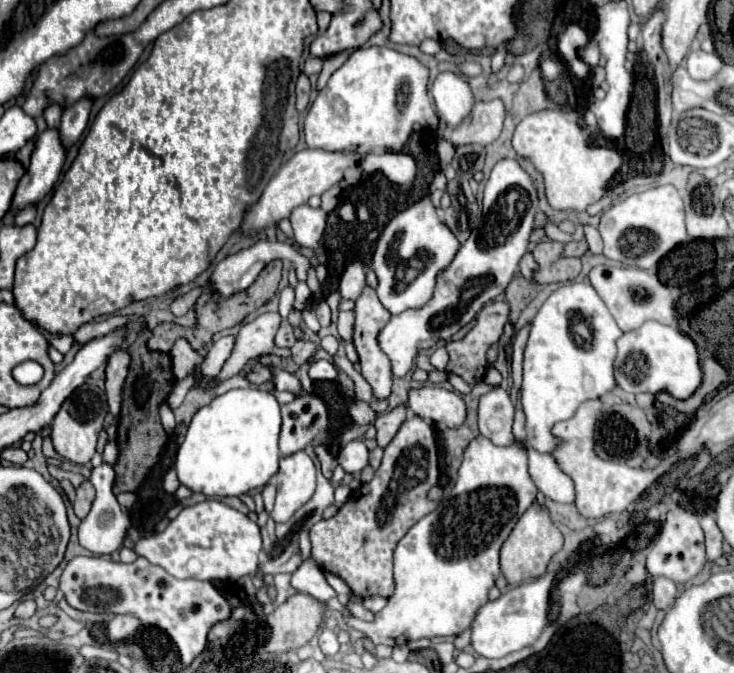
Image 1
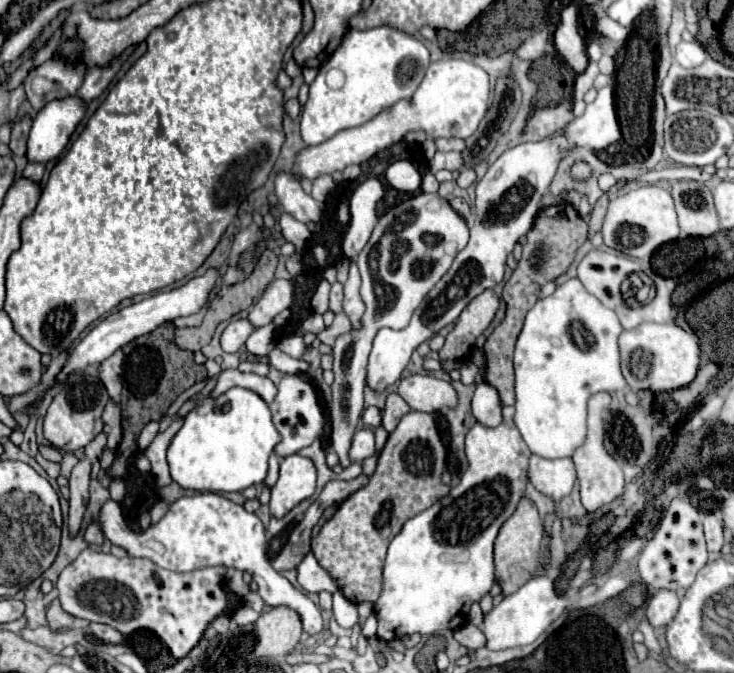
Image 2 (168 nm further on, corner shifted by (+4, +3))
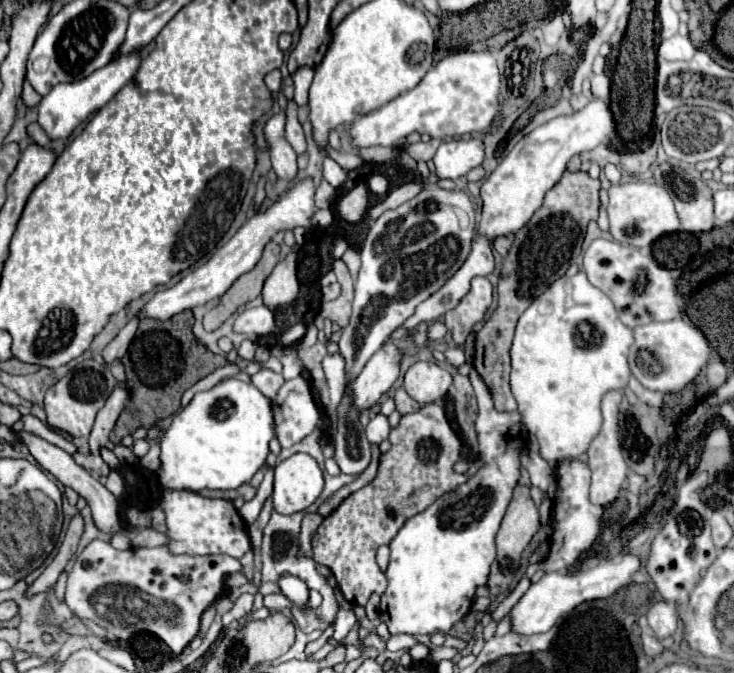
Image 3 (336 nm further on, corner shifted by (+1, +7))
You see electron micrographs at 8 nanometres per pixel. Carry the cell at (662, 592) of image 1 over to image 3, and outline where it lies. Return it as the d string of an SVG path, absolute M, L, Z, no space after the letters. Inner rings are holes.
M658 600L648 610L648 624L656 638L668 638L678 628L678 608L672 602Z

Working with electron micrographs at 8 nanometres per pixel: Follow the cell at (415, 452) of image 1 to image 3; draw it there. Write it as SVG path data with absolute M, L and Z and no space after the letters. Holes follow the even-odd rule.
M436 402L422 406L418 412L402 416L398 428L394 428L390 432L390 442L392 442L392 448L380 458L378 476L374 478L374 482L370 482L368 486L350 494L330 516L324 518L324 522L320 524L320 528L316 530L316 534L312 538L314 560L332 570L344 598L358 606L364 606L368 602L370 594L374 594L374 592L382 594L386 590L386 574L380 570L380 566L376 562L376 550L384 544L390 544L390 540L398 534L398 530L404 526L404 522L408 518L420 514L442 494L452 492L456 486L460 486L468 480L468 476L456 474L452 470L452 466L460 460L462 444L460 444L460 438L456 436L456 432L450 428L442 406Z

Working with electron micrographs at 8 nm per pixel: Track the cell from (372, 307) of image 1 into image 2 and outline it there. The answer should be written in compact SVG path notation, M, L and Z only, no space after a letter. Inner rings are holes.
M351 262L351 268L349 268L349 278L347 282L343 284L345 288L345 302L343 302L343 310L347 312L347 316L351 318L353 326L359 328L361 326L361 316L363 316L363 310L365 310L365 304L359 296L359 286L361 286L361 276L359 276L359 270L355 268L355 262Z

